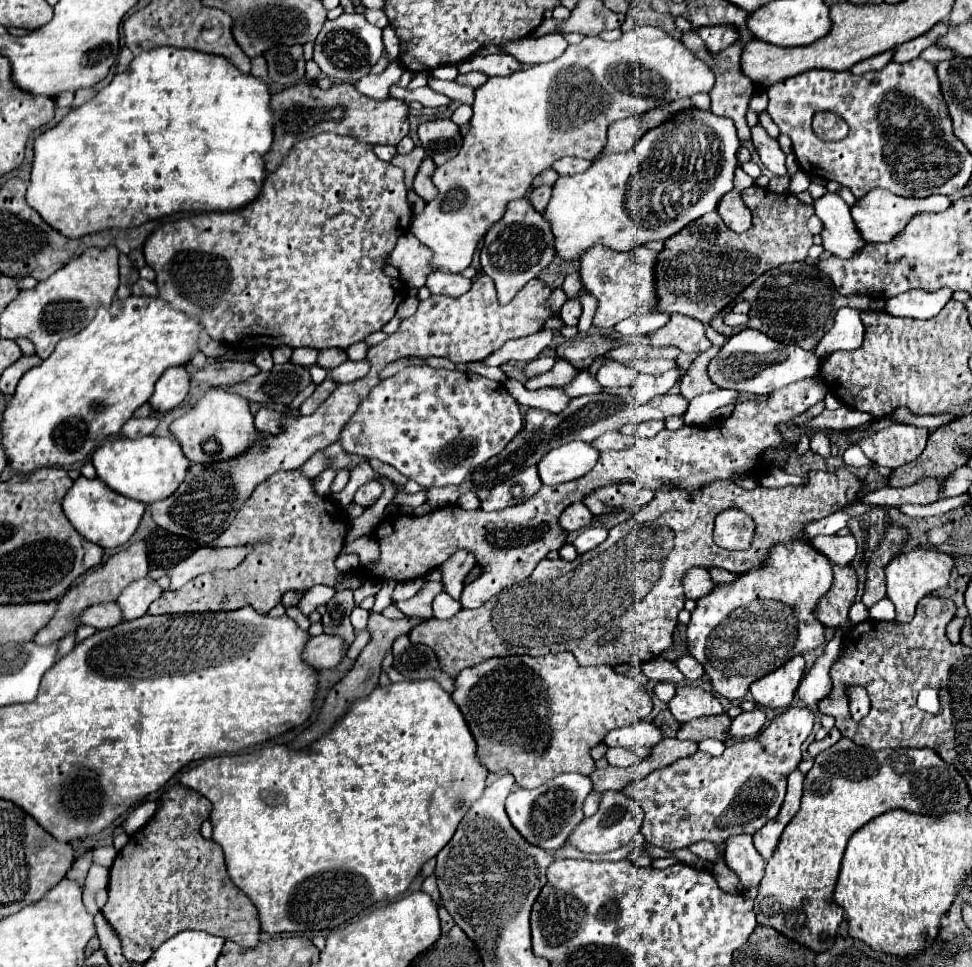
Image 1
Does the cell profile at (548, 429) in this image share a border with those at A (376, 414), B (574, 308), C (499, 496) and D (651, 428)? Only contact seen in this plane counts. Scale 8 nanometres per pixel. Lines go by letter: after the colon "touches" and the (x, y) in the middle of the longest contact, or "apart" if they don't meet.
A: touches (481, 464)
B: apart
C: touches (512, 476)
D: touches (649, 420)

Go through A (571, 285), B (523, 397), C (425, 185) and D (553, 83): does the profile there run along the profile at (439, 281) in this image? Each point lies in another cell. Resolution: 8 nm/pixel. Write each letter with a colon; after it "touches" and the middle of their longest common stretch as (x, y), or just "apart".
A: apart
B: apart
C: apart
D: touches (446, 271)

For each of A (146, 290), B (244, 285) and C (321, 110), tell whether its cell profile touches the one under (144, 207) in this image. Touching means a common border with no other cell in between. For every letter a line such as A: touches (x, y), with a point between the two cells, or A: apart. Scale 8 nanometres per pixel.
A: apart
B: touches (236, 208)
C: touches (272, 132)

